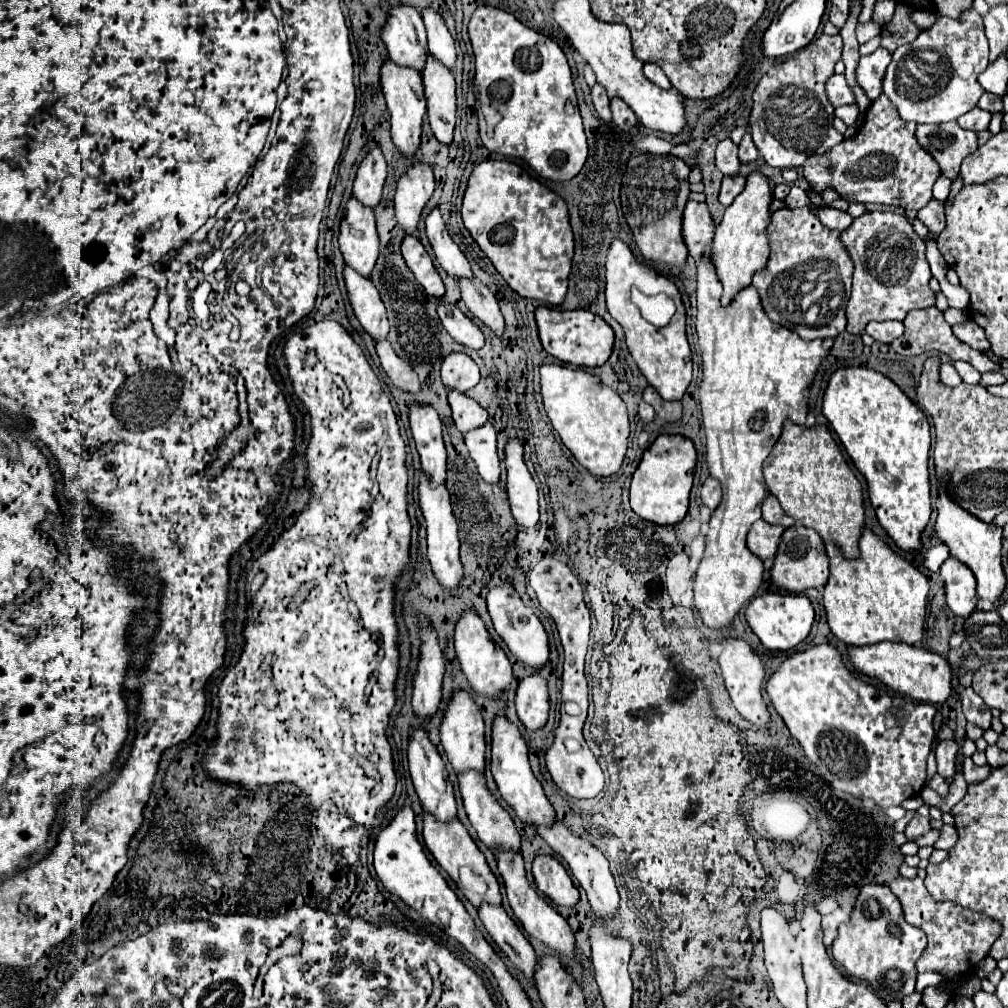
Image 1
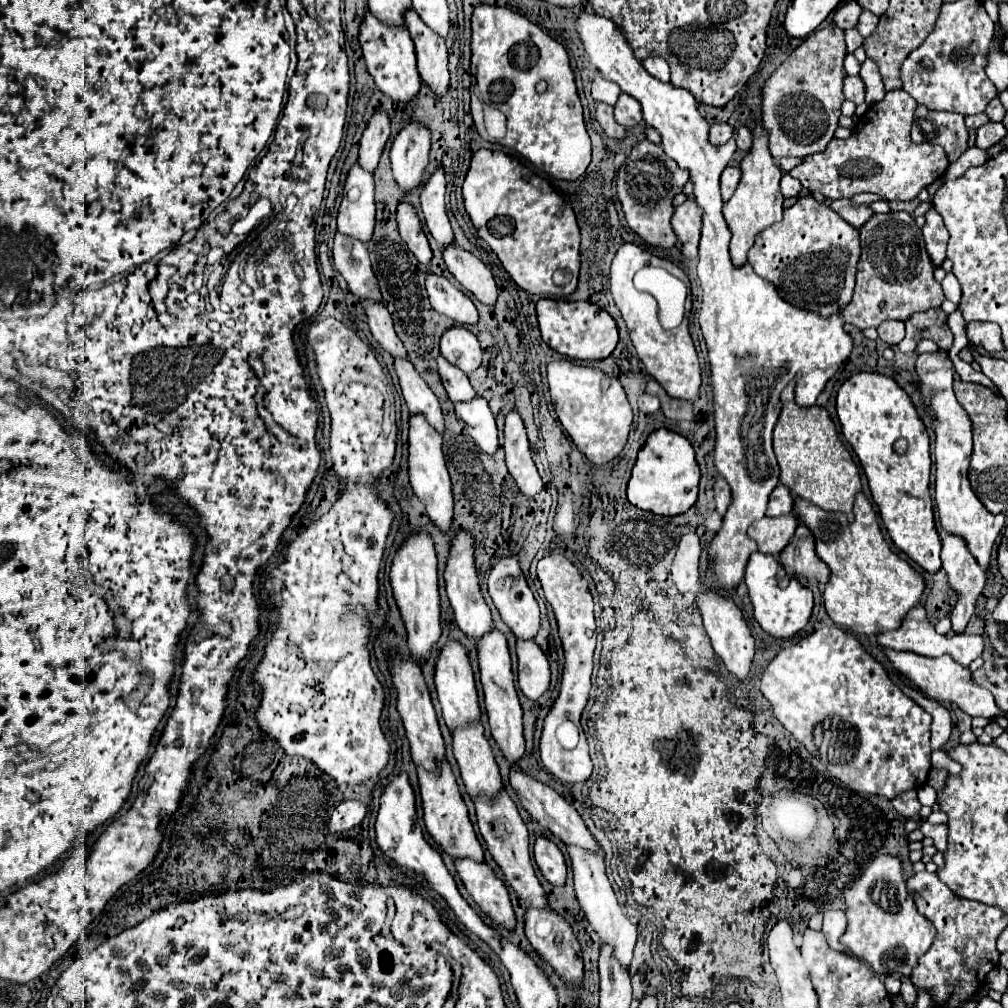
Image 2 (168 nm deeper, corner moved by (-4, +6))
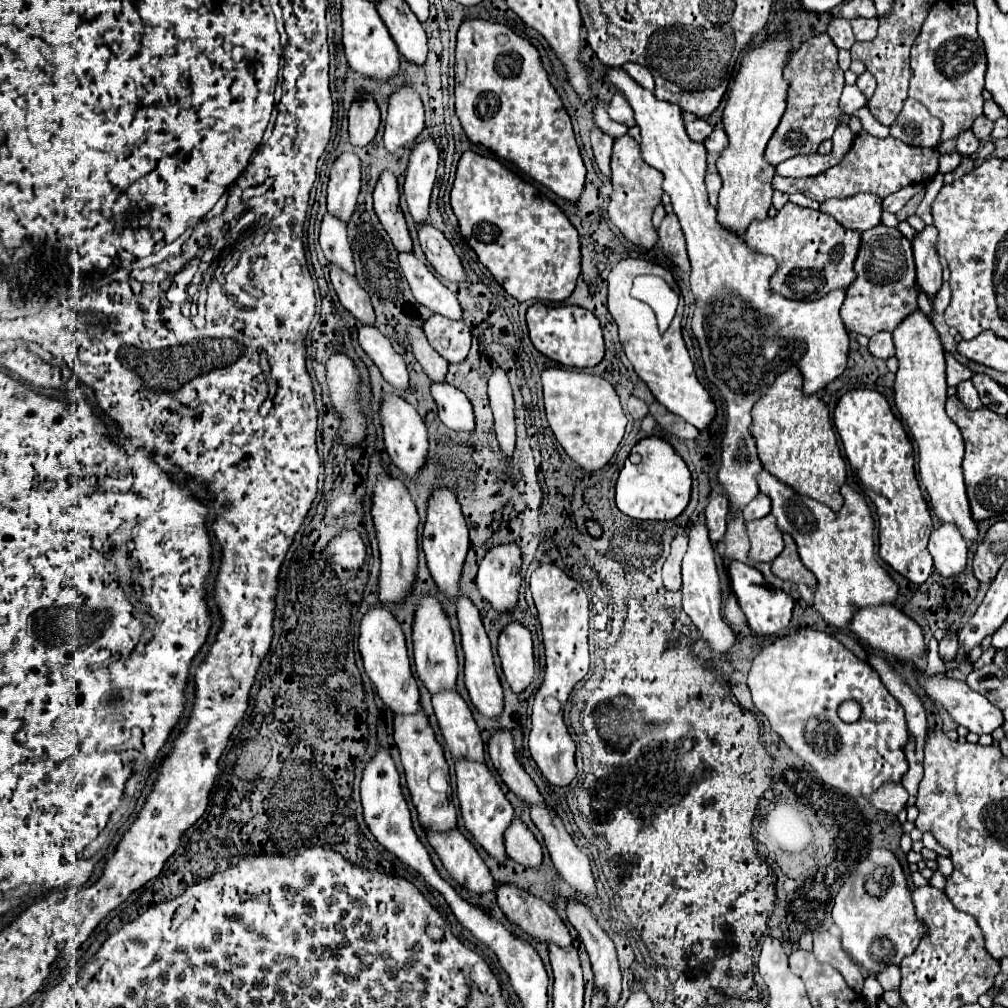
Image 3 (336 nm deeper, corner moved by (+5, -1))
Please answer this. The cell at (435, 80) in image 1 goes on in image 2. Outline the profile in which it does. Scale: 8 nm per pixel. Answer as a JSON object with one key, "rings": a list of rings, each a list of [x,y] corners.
{"rings":[[[414,8],[406,10],[404,24],[410,32],[410,38],[416,46],[418,72],[422,80],[440,96],[448,90],[450,74],[448,74],[448,48],[444,38],[432,32],[422,18],[414,12]]]}

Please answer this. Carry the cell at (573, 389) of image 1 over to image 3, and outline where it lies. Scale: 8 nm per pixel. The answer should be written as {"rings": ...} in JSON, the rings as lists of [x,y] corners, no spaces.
{"rings":[[[561,367],[545,369],[541,379],[547,421],[565,453],[585,471],[597,471],[607,465],[607,461],[617,451],[627,425],[627,417],[619,405],[613,385],[601,377]]]}

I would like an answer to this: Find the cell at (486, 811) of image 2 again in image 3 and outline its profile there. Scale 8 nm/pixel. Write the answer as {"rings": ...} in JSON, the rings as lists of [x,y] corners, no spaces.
{"rings":[[[457,761],[455,763],[457,771],[457,795],[461,801],[461,815],[465,821],[467,831],[473,835],[473,839],[499,863],[507,861],[507,851],[505,851],[505,831],[509,829],[509,823],[513,821],[513,807],[505,799],[499,783],[495,777],[489,773],[485,763],[473,763],[473,761]]]}

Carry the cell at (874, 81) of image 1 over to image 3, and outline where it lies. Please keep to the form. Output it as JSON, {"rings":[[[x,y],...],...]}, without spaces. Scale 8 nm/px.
{"rings":[[[865,71],[865,73],[861,73],[859,77],[857,77],[857,87],[863,91],[863,95],[869,99],[871,95],[873,95],[873,91],[875,91],[875,79],[873,79],[873,75],[869,73],[869,71]]]}

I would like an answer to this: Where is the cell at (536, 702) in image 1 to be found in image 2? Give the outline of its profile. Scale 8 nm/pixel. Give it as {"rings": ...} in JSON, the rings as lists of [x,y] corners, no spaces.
{"rings":[[[516,640],[518,686],[526,698],[538,700],[550,686],[548,658],[534,640]]]}

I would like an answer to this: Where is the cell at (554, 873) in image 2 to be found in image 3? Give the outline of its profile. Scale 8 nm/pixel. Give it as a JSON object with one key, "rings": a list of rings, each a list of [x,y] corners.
{"rings":[[[513,819],[511,827],[505,831],[505,849],[513,861],[535,869],[541,867],[541,861],[543,861],[541,845],[527,829],[527,825],[519,819]]]}

